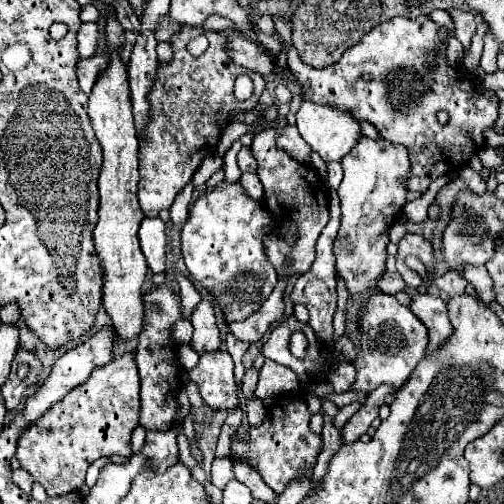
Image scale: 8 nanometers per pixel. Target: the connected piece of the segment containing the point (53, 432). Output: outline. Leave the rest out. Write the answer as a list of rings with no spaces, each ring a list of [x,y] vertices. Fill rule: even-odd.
[[[125,352],[123,356],[111,360],[109,364],[95,368],[87,382],[75,386],[59,404],[53,404],[25,434],[21,434],[17,444],[17,460],[23,470],[27,470],[35,482],[39,482],[47,496],[65,496],[79,490],[85,484],[87,468],[101,456],[129,456],[131,454],[131,434],[139,424],[139,374],[135,364],[135,354]]]

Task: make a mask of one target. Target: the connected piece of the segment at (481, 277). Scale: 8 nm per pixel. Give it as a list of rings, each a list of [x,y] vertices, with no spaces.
[[[465,266],[463,278],[475,288],[479,300],[483,300],[485,304],[495,302],[493,282],[491,282],[491,276],[487,274],[487,268],[483,268],[483,266]]]

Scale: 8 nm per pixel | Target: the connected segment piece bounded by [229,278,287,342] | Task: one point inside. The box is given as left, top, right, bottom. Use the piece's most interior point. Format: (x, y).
(253, 329)

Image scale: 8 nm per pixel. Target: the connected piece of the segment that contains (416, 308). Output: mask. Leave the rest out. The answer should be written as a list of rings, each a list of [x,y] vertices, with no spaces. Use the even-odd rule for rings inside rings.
[[[411,292],[409,310],[413,310],[413,314],[427,326],[427,334],[429,334],[427,352],[435,352],[449,338],[449,334],[453,334],[453,328],[449,326],[445,302],[439,296],[433,296],[429,292],[425,294]]]

